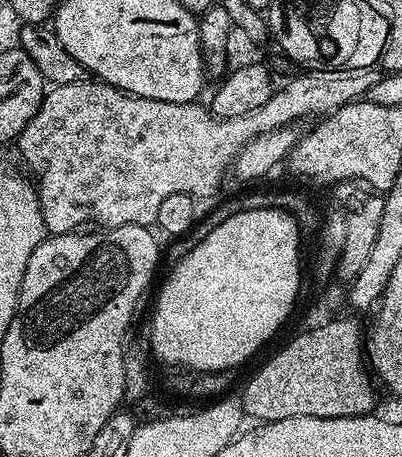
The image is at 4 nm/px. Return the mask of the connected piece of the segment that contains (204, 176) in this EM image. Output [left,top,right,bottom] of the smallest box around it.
[18,67,381,235]

